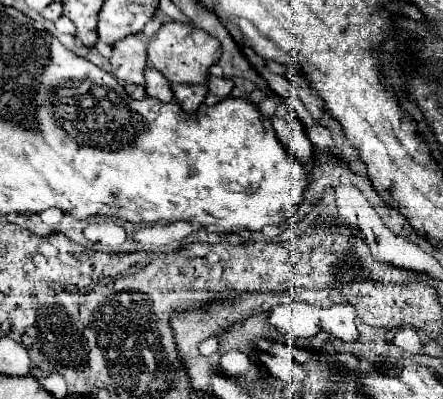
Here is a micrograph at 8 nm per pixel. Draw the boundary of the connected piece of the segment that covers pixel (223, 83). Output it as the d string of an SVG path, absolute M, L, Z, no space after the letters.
M211 75L207 87L209 87L209 93L207 93L205 103L207 103L207 105L213 105L213 103L219 103L219 101L223 101L225 97L229 97L229 93L231 93L231 89L233 89L233 81Z

